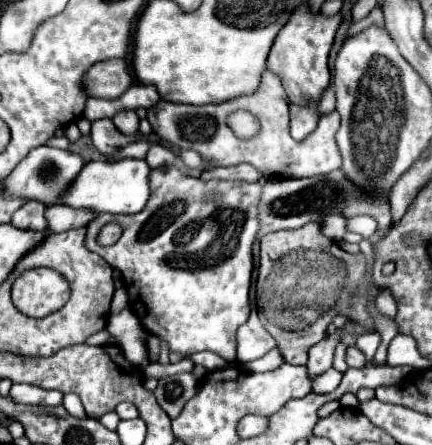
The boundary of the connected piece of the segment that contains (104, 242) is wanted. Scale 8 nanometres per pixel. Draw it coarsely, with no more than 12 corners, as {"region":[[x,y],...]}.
{"region":[[116,223],[105,225],[97,241],[109,246],[118,241],[122,229]]}

